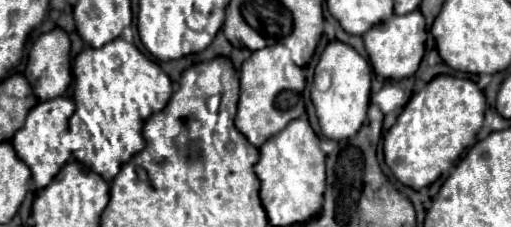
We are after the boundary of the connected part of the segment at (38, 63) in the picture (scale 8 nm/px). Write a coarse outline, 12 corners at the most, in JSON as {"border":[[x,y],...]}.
{"border":[[42,33],[24,71],[40,101],[66,93],[70,37]]}

